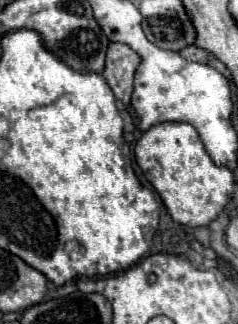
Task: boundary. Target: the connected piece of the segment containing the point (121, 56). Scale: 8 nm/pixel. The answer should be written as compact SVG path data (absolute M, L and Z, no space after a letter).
M110 42L106 52L104 78L108 80L114 96L130 110L130 94L134 86L134 74L140 64L140 56L122 42Z

